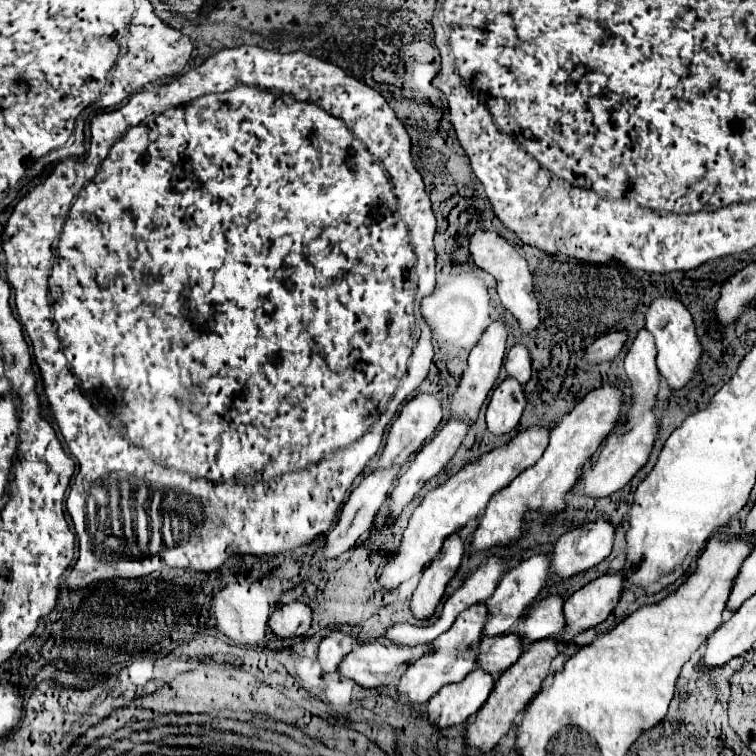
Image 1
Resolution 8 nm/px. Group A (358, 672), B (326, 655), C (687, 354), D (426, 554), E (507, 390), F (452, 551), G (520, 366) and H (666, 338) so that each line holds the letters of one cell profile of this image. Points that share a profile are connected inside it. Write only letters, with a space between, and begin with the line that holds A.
A
B
C H
D
E
F
G

